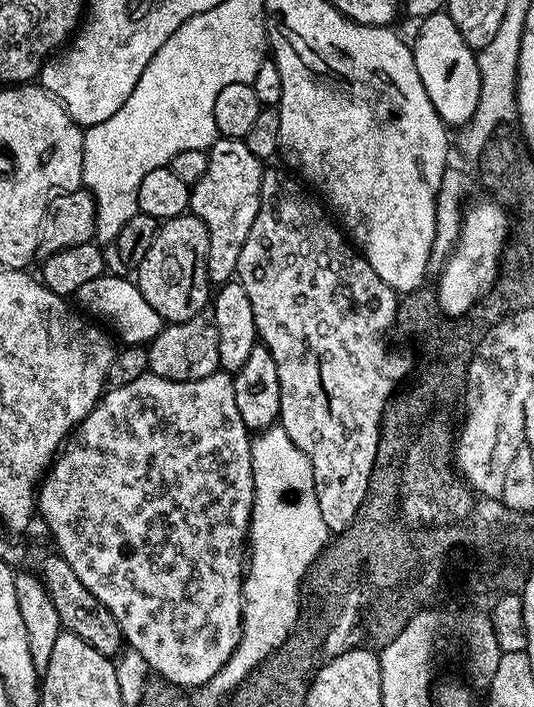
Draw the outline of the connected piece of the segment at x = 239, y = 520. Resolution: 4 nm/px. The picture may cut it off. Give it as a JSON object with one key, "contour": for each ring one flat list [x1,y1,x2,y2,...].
{"contour":[[221,370,194,382,174,382,151,374,129,382,126,386,108,388,98,403,90,410,84,423,65,443,62,451,47,469,38,484,38,516,56,543,55,551,74,570,78,582,114,614,124,635,125,645,133,648,155,675,170,685,181,689,199,689,222,670,240,644,244,621,244,578,246,575,246,545,249,543,248,527,252,524,254,502,254,474,252,473,252,440,238,414,234,399,232,376]]}

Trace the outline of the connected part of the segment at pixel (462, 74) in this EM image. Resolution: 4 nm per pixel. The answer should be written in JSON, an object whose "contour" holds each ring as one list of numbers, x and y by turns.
{"contour":[[441,10,423,17,419,21,420,33,416,36,416,44,411,45,414,62,418,66,418,78,422,78,422,86,426,86,426,94,430,102,434,102,434,110,444,120,445,125,463,126,475,114,479,100,480,78,477,53,458,34,458,28]]}

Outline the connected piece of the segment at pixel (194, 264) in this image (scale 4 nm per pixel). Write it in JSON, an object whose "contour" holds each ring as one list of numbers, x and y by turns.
{"contour":[[191,214,163,221,156,229,154,242,150,242,150,250,146,250,146,258,135,265,134,272,134,283,140,288,142,298,168,324,181,324,201,315,210,304,206,226]]}

